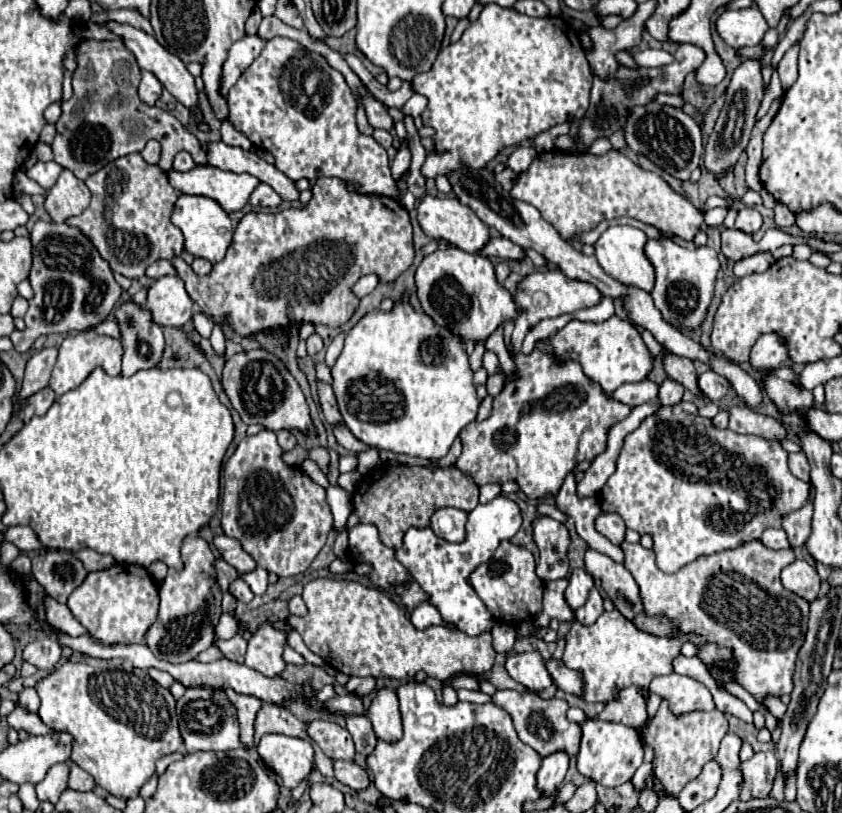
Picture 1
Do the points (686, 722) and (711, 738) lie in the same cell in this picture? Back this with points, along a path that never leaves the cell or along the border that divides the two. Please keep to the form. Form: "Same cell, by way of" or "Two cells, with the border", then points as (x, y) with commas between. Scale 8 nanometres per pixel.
Same cell, by way of (698, 730)

